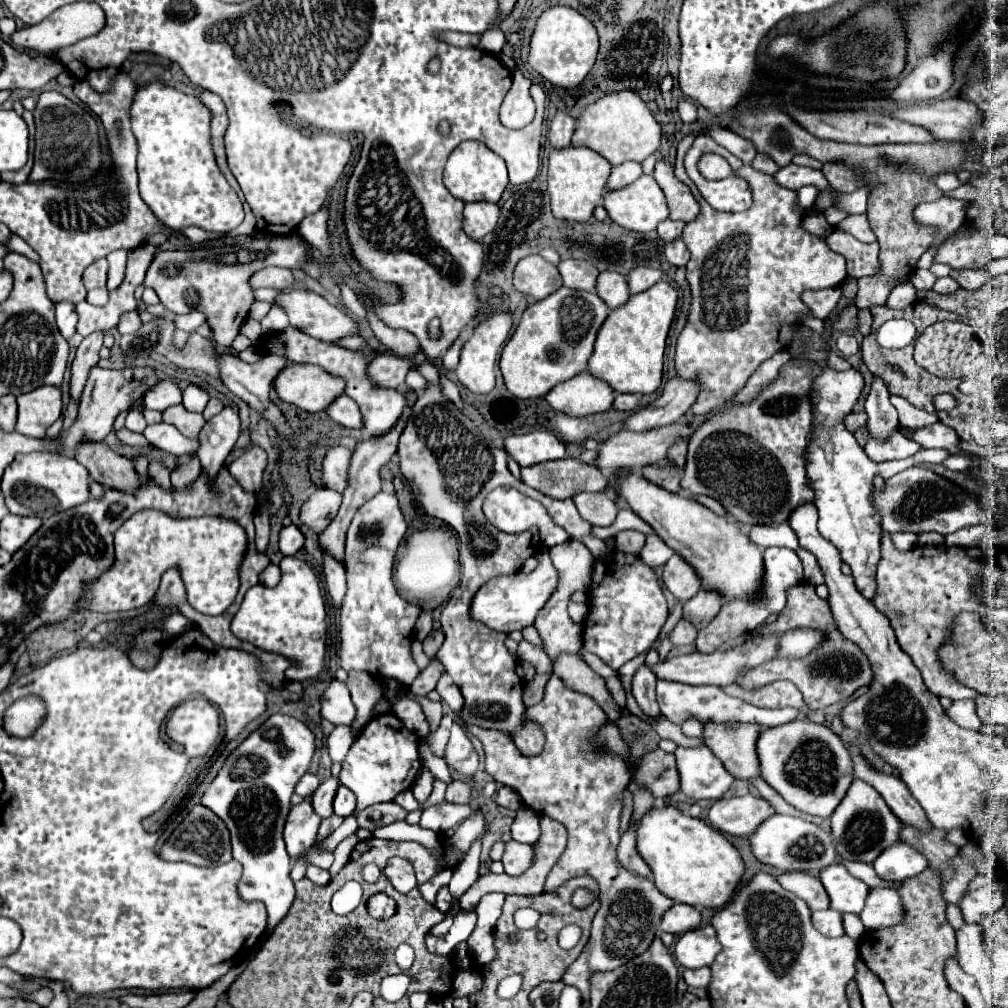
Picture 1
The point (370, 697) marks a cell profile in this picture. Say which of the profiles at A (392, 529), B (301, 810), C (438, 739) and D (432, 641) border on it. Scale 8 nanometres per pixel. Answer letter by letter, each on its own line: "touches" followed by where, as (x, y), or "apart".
A: touches (369, 673)
B: apart
C: apart
D: apart

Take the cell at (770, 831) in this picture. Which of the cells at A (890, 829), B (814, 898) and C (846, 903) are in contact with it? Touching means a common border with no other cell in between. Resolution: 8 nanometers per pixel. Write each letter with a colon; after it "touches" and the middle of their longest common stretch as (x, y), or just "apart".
A: touches (833, 842)
B: touches (801, 871)
C: touches (827, 866)

